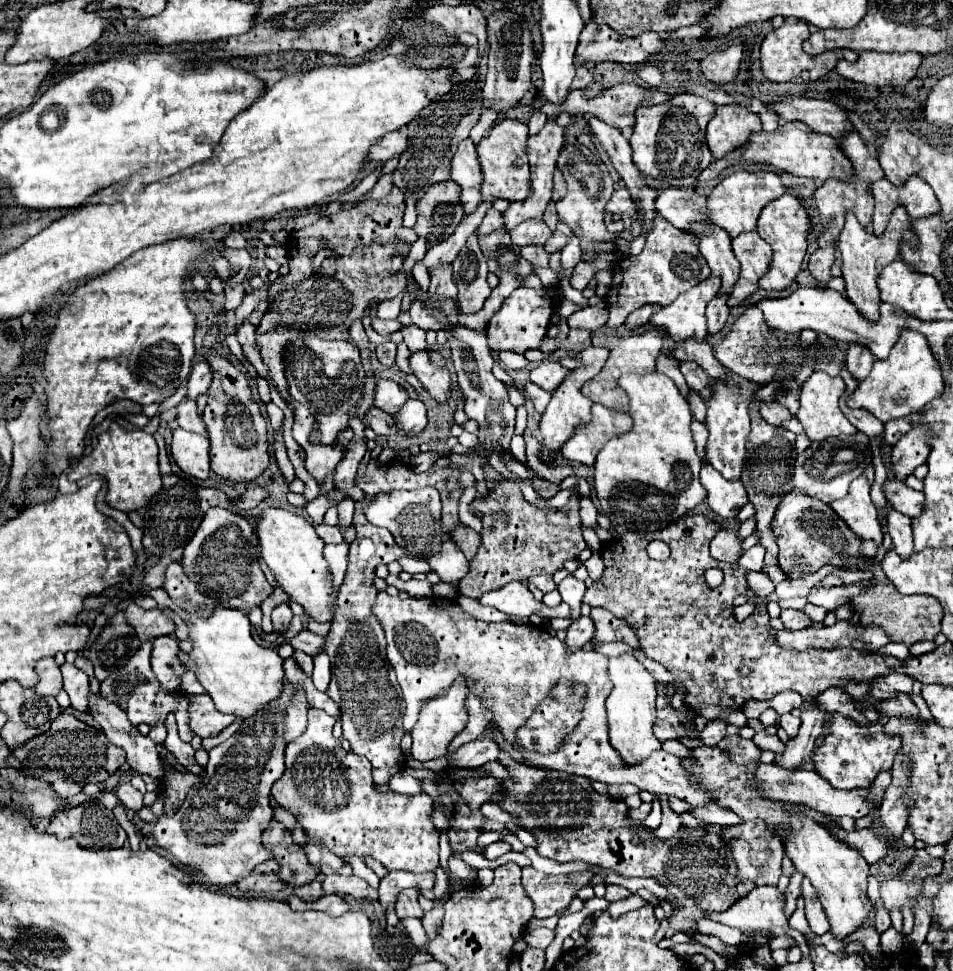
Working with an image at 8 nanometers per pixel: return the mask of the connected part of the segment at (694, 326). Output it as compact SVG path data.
M710 276L708 280L696 284L692 290L680 294L670 306L664 306L650 324L664 328L674 342L684 340L706 340L706 316L704 310L708 302L720 292L720 280Z

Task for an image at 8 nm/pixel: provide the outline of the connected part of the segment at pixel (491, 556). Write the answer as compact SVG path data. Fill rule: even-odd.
M504 480L496 490L486 496L486 504L482 504L482 544L478 554L470 562L470 572L460 580L460 594L468 598L480 598L484 592L498 590L508 582L514 580L528 580L536 574L554 574L556 570L564 568L566 560L578 558L578 554L586 548L582 538L582 524L580 524L580 498L578 490L566 508L552 510L552 508L536 508L522 498L520 488ZM498 512L506 514L504 520Z

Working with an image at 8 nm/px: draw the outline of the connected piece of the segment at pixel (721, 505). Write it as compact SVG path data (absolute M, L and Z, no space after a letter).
M708 462L702 464L700 482L708 490L708 506L722 518L732 518L748 502L748 494L740 480L726 480Z

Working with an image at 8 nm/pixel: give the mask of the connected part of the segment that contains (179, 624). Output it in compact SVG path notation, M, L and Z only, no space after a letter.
M164 608L163 612L164 614L170 616L170 618L174 620L176 624L176 630L174 632L175 636L180 640L187 640L188 637L190 639L188 628L186 624L183 622L183 620L169 608Z

